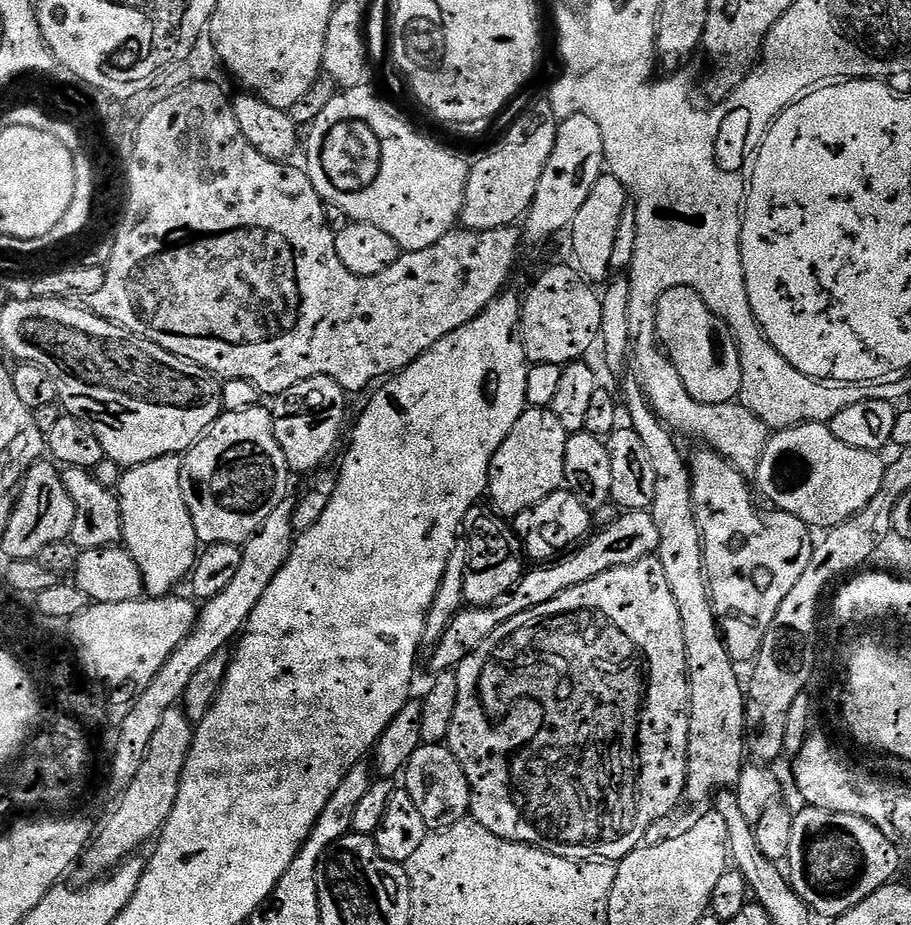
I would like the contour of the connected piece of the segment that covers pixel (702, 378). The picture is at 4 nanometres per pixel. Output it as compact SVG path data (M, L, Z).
M665 288L656 303L656 319L654 321L655 339L659 340L664 351L674 362L678 375L682 377L682 386L694 398L703 404L730 404L740 395L742 386L742 358L736 345L736 339L724 320L719 320L702 302L702 298L693 288Z

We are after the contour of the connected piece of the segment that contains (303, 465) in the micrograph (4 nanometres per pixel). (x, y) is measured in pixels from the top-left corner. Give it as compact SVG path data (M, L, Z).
M315 376L306 378L306 382L298 382L290 386L282 395L275 397L271 405L274 434L278 438L278 446L282 446L282 454L286 454L286 462L293 473L312 472L320 468L336 452L340 444L340 435L344 432L344 419L348 416L349 393L334 378L329 376Z

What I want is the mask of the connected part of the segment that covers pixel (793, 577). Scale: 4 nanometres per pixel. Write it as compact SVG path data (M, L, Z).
M703 451L696 457L691 457L690 467L696 521L704 539L704 570L708 573L708 588L712 592L712 605L716 611L716 619L720 621L724 644L737 665L744 666L747 660L748 663L755 661L774 622L774 614L778 614L778 606L782 606L782 598L790 594L794 582L802 578L802 570L810 566L814 541L811 538L811 528L798 517L779 510L759 512L752 501L753 485L749 477L719 452Z

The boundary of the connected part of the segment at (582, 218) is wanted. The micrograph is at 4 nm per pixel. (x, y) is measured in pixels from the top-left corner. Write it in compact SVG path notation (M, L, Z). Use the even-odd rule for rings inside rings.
M601 174L598 182L594 182L594 190L590 190L582 210L574 214L574 222L570 229L572 252L576 255L575 267L579 269L585 280L604 282L609 279L613 271L610 266L610 257L614 251L614 238L618 235L622 214L628 207L630 207L630 193L624 183L617 176Z

